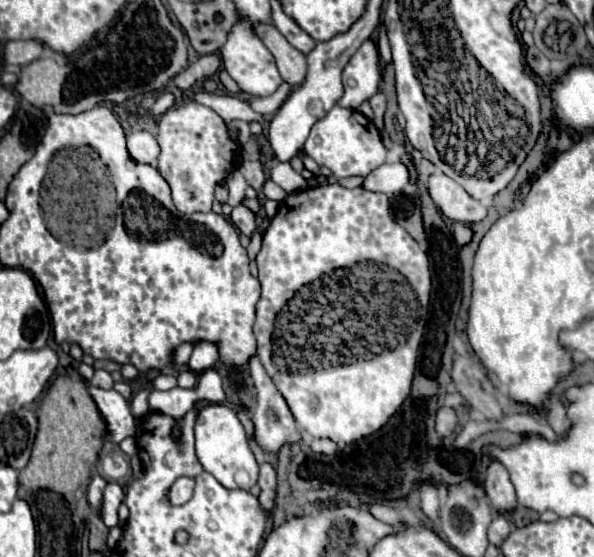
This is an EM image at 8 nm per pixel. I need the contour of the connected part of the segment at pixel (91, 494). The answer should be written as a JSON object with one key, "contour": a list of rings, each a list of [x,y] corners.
{"contour":[[[94,475],[92,483],[90,483],[90,487],[88,487],[88,501],[90,501],[90,505],[92,505],[96,511],[102,509],[102,493],[104,493],[104,485],[106,485],[106,481],[104,481],[100,475]]]}

